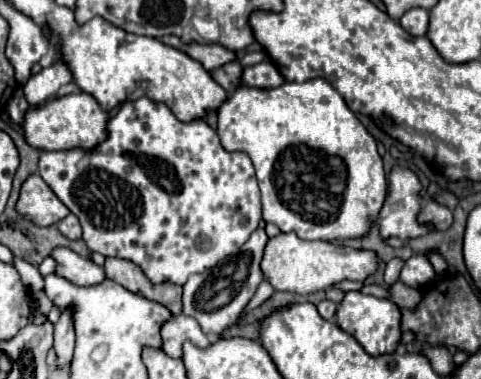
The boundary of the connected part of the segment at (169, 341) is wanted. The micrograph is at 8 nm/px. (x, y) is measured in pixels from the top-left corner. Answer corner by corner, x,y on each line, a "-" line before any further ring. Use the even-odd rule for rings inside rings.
177,315
171,317
171,321
163,323
161,327
161,337
163,337
163,351
173,357
173,359
181,359
183,357
183,343
191,341
193,345
205,349
211,345
209,337
201,331
199,323
193,317
187,315

